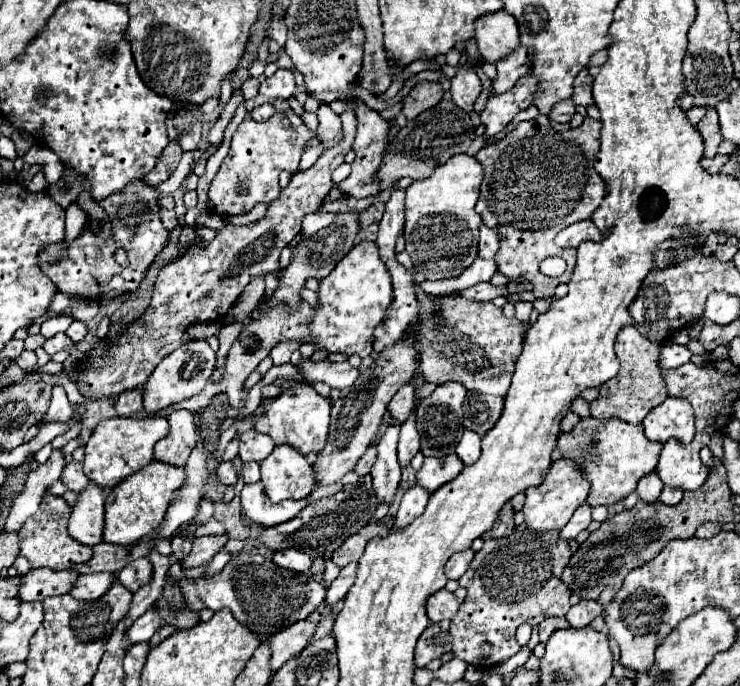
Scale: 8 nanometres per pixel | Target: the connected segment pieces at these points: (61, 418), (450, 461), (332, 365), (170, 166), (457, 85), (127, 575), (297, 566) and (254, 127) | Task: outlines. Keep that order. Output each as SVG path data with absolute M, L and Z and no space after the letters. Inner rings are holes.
M54 384L52 390L52 400L50 400L50 408L44 416L46 422L66 422L68 418L72 418L72 406L66 398L66 392L60 384Z
M450 454L448 458L424 458L422 468L416 472L416 482L424 486L428 494L432 494L446 482L454 480L462 468L464 464L456 454Z
M306 358L302 364L302 374L304 380L314 384L314 382L326 382L330 388L346 388L352 386L354 380L358 378L358 368L350 366L348 362L314 362L312 358Z
M170 142L170 144L162 150L162 154L160 154L160 158L158 158L158 164L154 166L154 170L152 170L150 174L146 174L144 180L146 180L150 186L158 186L160 182L168 180L168 176L176 170L176 166L178 166L178 162L180 162L180 156L182 156L182 148L180 148L176 142Z
M460 66L458 68L458 74L450 80L450 92L452 92L452 102L466 110L466 112L472 112L474 110L474 102L478 100L480 92L482 92L482 82L480 78L476 76L474 68L466 68L466 66Z
M148 558L130 562L118 574L118 582L122 582L122 586L128 588L130 592L136 592L138 588L142 588L146 582L150 582L150 578L152 578L152 566L150 566Z
M276 550L272 554L272 562L294 572L308 572L312 566L312 558L300 550Z
M284 102L284 108L280 108L266 122L254 122L250 116L246 116L244 122L234 132L230 152L224 158L208 190L210 210L214 210L220 216L226 216L226 214L234 216L234 214L250 212L258 202L268 204L274 198L278 198L278 174L282 170L295 173L299 171L304 144L314 136L316 134L306 128L300 116L292 112L288 102ZM284 116L290 120L288 126L284 126L282 122Z

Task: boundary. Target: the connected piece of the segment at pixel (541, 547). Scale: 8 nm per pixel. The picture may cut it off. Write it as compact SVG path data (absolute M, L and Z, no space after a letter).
M558 530L548 532L528 532L528 540L524 532L514 532L512 536L498 538L498 540L486 540L484 548L474 554L474 560L470 562L468 572L458 580L462 588L468 590L466 600L462 602L458 614L452 618L450 634L452 634L452 652L456 658L468 662L474 668L492 668L500 662L506 662L512 658L522 646L516 642L516 628L520 624L532 626L532 638L528 642L528 648L534 650L538 640L538 624L550 616L564 616L570 610L570 588L562 582L562 570L566 568L566 562L578 550L576 540L562 540L558 538Z

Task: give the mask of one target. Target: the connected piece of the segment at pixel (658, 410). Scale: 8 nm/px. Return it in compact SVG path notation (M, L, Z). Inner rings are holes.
M666 398L648 412L642 426L650 440L664 444L670 438L676 438L682 444L690 444L694 438L694 412L684 398Z

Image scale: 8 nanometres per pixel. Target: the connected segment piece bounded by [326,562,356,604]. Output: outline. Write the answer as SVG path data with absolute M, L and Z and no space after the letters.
M350 562L348 566L344 566L340 570L340 576L330 584L330 588L326 592L326 604L342 602L350 590L350 586L354 584L354 578L356 578L356 562Z

